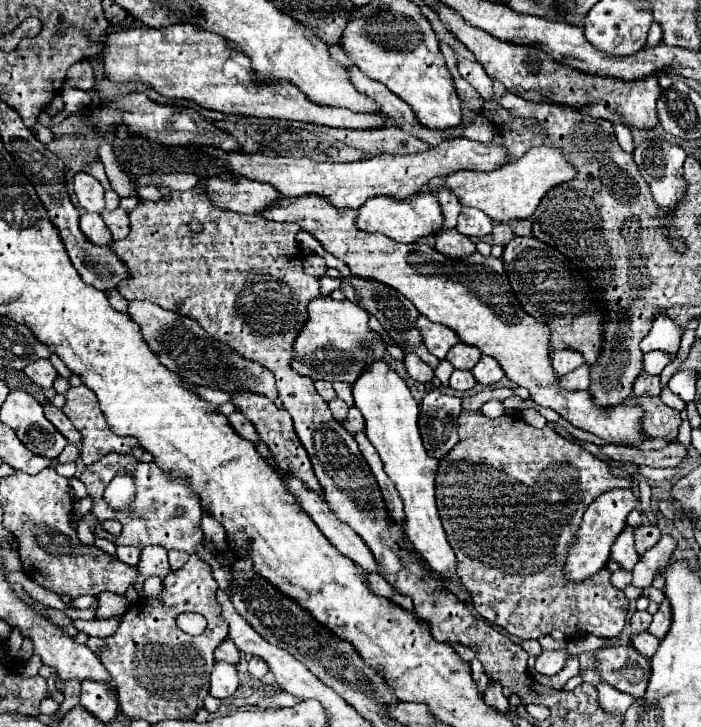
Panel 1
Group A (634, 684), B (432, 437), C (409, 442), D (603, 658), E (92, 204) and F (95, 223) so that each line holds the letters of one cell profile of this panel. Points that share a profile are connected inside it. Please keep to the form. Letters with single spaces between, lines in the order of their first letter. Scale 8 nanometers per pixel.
A D
B
C
E
F

